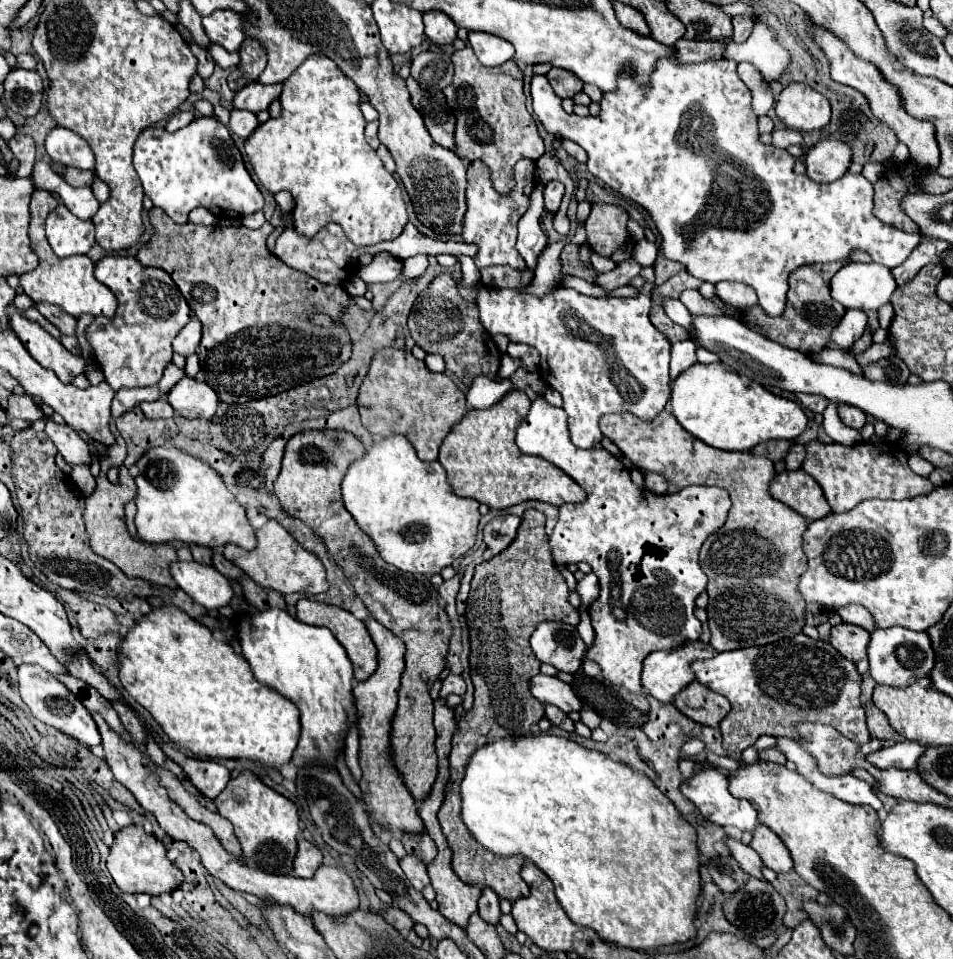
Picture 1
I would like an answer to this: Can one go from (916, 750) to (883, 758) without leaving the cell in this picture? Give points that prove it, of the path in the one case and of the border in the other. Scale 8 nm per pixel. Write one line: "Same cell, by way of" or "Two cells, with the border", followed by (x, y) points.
Same cell, by way of (900, 754)

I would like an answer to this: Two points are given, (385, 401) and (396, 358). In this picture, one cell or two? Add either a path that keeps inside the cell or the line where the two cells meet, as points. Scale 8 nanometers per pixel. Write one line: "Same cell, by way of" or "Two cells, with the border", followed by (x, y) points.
Same cell, by way of (395, 383)

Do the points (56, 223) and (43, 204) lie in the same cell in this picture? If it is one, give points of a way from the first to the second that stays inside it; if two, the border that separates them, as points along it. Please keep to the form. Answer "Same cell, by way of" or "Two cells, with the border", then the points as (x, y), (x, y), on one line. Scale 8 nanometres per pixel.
Two cells, with the border (59, 205), (48, 215), (45, 222), (45, 234), (52, 251), (58, 257), (88, 254)

